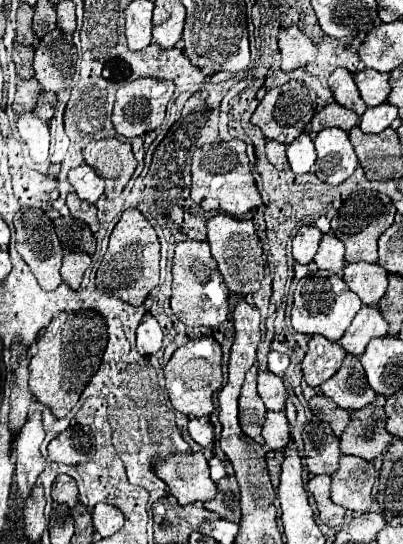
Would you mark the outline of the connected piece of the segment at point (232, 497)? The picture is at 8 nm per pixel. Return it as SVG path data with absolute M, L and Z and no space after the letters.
M226 460L224 466L226 466L226 476L222 480L218 480L218 494L216 494L214 500L204 502L204 508L216 512L222 520L238 524L240 518L242 518L240 502L238 502L240 500L240 490L238 490L238 482L236 482L232 464Z

